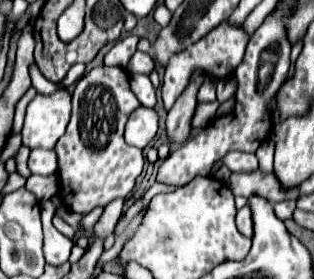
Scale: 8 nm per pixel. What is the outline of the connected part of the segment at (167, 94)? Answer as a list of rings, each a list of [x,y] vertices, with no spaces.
[[[226,20],[224,24],[216,26],[208,36],[204,36],[204,40],[198,40],[192,48],[184,48],[184,52],[176,52],[176,56],[172,56],[172,60],[168,62],[166,74],[162,78],[162,102],[166,110],[170,110],[174,100],[182,96],[184,88],[190,84],[190,78],[196,70],[204,70],[208,76],[214,76],[218,80],[232,76],[236,70],[236,64],[240,64],[240,60],[244,58],[244,48],[248,40],[250,36],[244,32],[242,26],[230,24]]]

